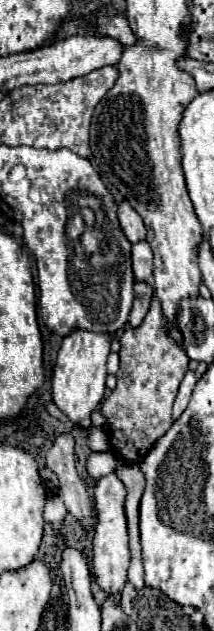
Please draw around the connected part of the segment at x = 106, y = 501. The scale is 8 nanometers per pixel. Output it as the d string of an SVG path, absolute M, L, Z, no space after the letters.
M109 473L101 477L95 485L95 509L97 509L97 525L93 531L93 573L97 585L109 593L115 595L123 589L127 581L127 569L129 569L129 543L127 543L127 517L125 517L125 497L127 489L123 481Z

